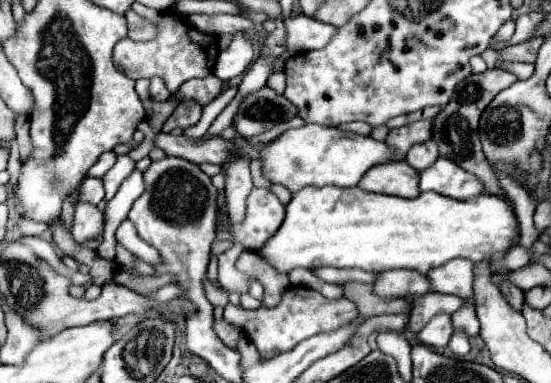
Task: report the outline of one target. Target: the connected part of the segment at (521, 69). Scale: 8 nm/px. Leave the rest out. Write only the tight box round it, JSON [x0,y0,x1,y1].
[495,60,533,78]

